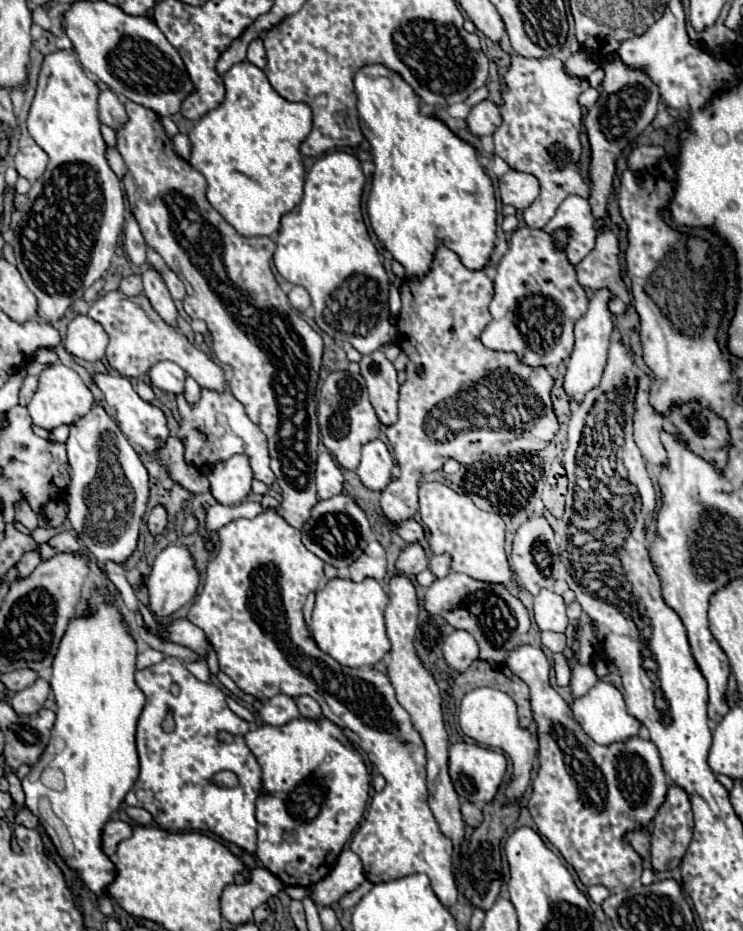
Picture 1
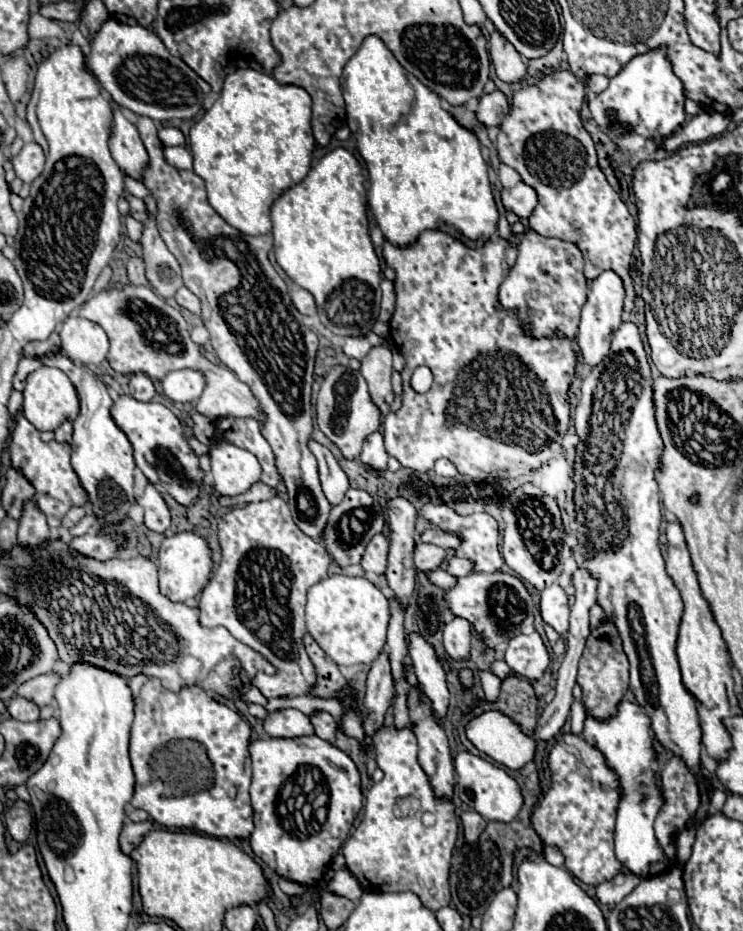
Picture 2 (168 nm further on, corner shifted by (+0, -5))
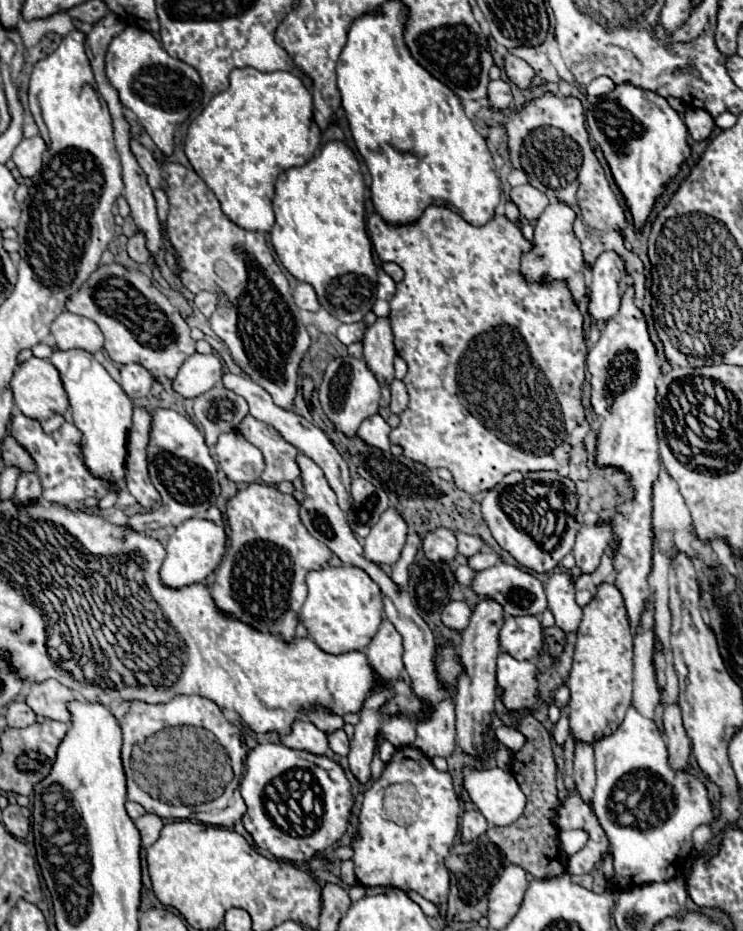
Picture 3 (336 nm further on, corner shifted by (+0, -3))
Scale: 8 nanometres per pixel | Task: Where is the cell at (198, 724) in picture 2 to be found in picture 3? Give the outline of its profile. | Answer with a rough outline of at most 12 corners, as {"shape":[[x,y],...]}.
{"shape":[[201,696],[131,702],[127,798],[233,828],[247,748]]}

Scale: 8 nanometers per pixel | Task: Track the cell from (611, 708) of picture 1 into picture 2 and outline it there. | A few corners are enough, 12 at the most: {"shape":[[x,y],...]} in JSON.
{"shape":[[619,702],[581,734],[621,776],[615,856],[637,876],[665,858],[645,710]]}

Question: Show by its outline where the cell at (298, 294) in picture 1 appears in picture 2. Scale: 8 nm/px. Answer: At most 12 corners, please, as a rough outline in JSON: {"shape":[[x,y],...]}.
{"shape":[[297,290],[293,298],[301,314],[317,312],[315,300],[307,290]]}

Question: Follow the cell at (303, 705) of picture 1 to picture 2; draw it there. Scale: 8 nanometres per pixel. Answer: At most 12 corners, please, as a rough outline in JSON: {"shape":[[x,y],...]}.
{"shape":[[317,710],[309,716],[315,734],[335,742],[335,720],[329,712]]}

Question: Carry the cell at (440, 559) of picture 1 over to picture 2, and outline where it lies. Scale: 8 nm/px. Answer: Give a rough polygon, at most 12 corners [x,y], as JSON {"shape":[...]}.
{"shape":[[453,556],[445,570],[451,576],[471,574],[471,562]]}

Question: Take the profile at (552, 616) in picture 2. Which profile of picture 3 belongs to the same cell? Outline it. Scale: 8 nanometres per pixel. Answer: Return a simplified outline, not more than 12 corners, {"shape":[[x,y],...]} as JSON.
{"shape":[[557,570],[545,584],[555,624],[577,632],[581,606],[569,572]]}

